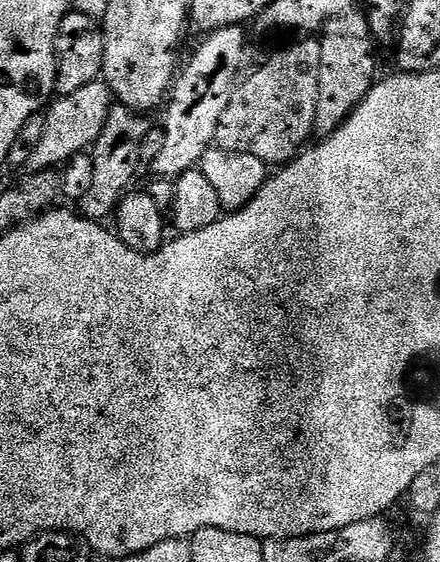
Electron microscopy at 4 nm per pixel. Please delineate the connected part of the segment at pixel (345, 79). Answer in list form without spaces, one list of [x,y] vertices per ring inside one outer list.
[[[347,16],[345,18],[335,18],[330,23],[329,33],[325,35],[326,39],[320,42],[320,64],[322,65],[318,70],[318,99],[316,100],[316,112],[314,113],[313,129],[327,130],[333,132],[341,126],[350,114],[359,106],[366,98],[367,92],[370,91],[374,78],[374,54],[370,51],[372,42],[369,37],[370,24],[365,17],[354,18],[358,16]]]

